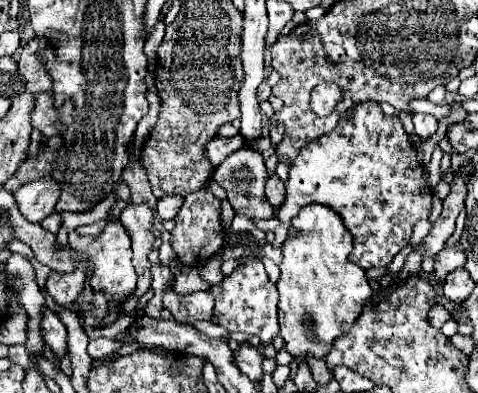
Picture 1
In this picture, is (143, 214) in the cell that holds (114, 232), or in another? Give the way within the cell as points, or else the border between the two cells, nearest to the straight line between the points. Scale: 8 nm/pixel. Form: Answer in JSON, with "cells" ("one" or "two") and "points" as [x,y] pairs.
{"cells":"two","points":[[120,219],[131,239],[132,263],[138,276],[133,294]]}

